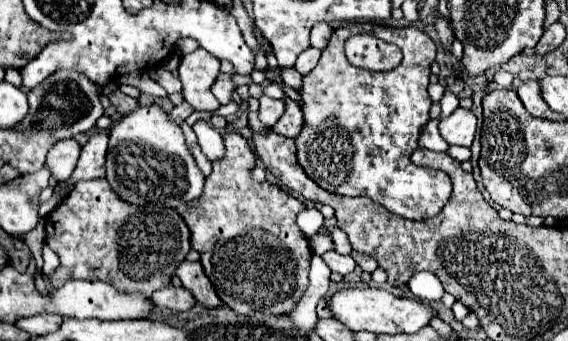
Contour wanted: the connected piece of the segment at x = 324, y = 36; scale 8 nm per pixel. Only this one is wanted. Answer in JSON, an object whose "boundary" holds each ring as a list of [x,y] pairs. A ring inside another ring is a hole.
{"boundary":[[[317,22],[313,28],[311,28],[311,46],[315,48],[325,48],[327,42],[329,42],[329,36],[331,36],[331,26],[327,22]]]}

